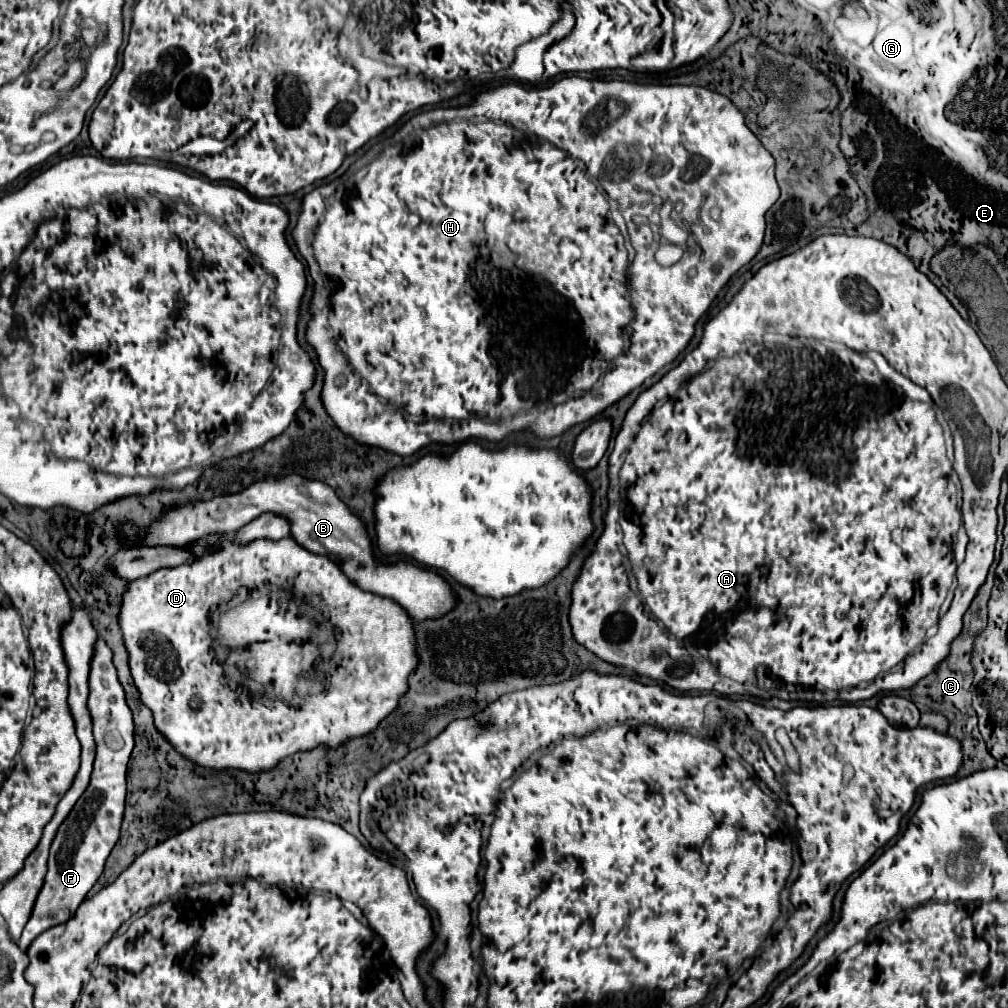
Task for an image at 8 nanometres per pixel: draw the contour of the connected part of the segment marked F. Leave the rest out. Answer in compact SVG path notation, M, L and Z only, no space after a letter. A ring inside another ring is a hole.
M103 640L97 642L97 656L93 658L93 670L89 674L89 710L97 742L97 758L91 774L91 784L77 800L53 840L45 884L37 896L33 914L19 938L21 950L27 950L27 946L41 932L61 922L67 922L75 914L87 892L101 876L105 860L115 842L119 840L119 828L125 808L125 774L133 750L133 716L125 702L123 686L117 678L113 652Z

